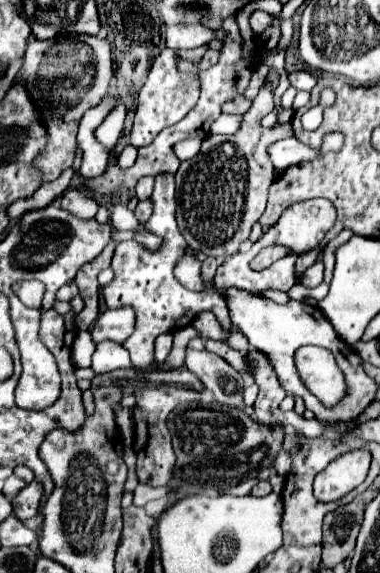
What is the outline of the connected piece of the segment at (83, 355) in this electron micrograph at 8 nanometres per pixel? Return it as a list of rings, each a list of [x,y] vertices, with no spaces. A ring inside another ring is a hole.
[[[78,331],[72,343],[72,361],[76,367],[90,367],[90,357],[94,353],[94,341],[88,331]]]

